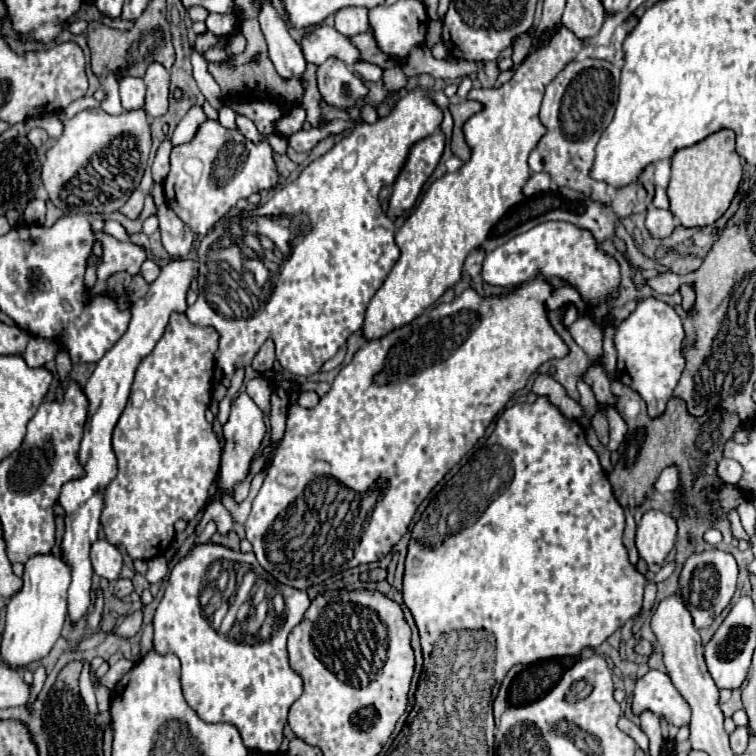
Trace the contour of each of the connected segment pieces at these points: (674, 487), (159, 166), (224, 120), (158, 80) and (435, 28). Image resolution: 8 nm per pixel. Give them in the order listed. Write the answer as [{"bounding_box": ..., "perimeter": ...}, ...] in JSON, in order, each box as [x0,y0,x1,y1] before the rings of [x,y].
[{"bounding_box":[656,466,678,494],"perimeter":[[[674,466],[666,468],[666,470],[660,474],[660,478],[658,478],[658,482],[656,482],[656,490],[658,490],[660,494],[676,494],[676,492],[678,492],[678,470],[676,470]]]},{"bounding_box":[152,140,172,182],"perimeter":[[[164,140],[156,152],[156,158],[154,158],[154,164],[152,164],[152,178],[154,182],[162,182],[170,170],[170,164],[168,164],[168,156],[170,156],[170,150],[172,150],[172,142],[170,140]]]},{"bounding_box":[218,106,237,128],"perimeter":[[[222,106],[220,110],[218,110],[218,114],[220,114],[220,124],[224,126],[224,128],[237,128],[236,125],[236,113],[232,112],[230,108],[226,108],[226,106]]]},{"bounding_box":[146,62,170,118],"perimeter":[[[154,62],[146,70],[146,114],[156,118],[168,112],[168,96],[170,96],[170,72],[162,68],[162,64]]]},{"bounding_box":[425,20,442,49],"perimeter":[[[442,20],[430,21],[428,23],[425,45],[431,49],[433,45],[440,42],[442,39]]]}]

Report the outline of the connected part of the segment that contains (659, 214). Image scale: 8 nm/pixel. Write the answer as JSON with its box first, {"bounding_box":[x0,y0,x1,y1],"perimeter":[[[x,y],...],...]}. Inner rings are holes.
{"bounding_box":[646,208,674,238],"perimeter":[[[648,208],[646,214],[646,228],[650,230],[650,234],[654,238],[666,238],[672,234],[674,230],[674,214],[670,210],[662,210],[662,208]]]}

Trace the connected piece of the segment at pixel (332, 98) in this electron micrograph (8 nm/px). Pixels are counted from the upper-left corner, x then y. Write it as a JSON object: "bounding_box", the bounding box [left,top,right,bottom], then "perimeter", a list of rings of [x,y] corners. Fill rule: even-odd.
{"bounding_box":[316,58,368,110],"perimeter":[[[328,58],[316,74],[322,100],[334,110],[356,108],[368,96],[366,84],[338,58]]]}

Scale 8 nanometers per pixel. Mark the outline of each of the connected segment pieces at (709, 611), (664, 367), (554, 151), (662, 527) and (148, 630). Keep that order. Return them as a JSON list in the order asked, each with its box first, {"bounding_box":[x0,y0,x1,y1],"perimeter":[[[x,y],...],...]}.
[{"bounding_box":[678,548,738,628],"perimeter":[[[712,548],[696,552],[684,562],[678,578],[678,594],[682,596],[686,608],[690,610],[696,628],[708,628],[714,622],[714,618],[730,604],[736,592],[736,580],[738,580],[736,560],[732,554],[724,550]]]},{"bounding_box":[618,298,686,416],"perimeter":[[[654,298],[638,300],[638,306],[630,314],[630,318],[618,326],[618,380],[644,398],[650,416],[660,416],[666,410],[666,404],[672,398],[674,388],[680,382],[680,376],[686,366],[682,352],[684,336],[686,334],[682,318],[676,314],[676,310]]]},{"bounding_box":[530,58,620,204],"perimeter":[[[586,58],[568,64],[546,88],[544,102],[540,108],[540,120],[548,128],[548,132],[530,154],[530,170],[548,172],[554,186],[568,186],[578,192],[586,192],[586,196],[594,200],[610,204],[606,202],[604,194],[606,184],[590,178],[590,170],[594,166],[594,148],[598,144],[598,136],[602,136],[602,132],[614,118],[618,84],[620,68],[612,62]]]},{"bounding_box":[636,510,676,564],"perimeter":[[[648,510],[636,532],[636,548],[648,564],[662,564],[676,544],[676,520],[662,510]]]},{"bounding_box":[140,622,154,657],"perimeter":[[[152,622],[145,625],[142,630],[142,638],[140,642],[141,657],[145,656],[153,647],[154,629]]]}]

